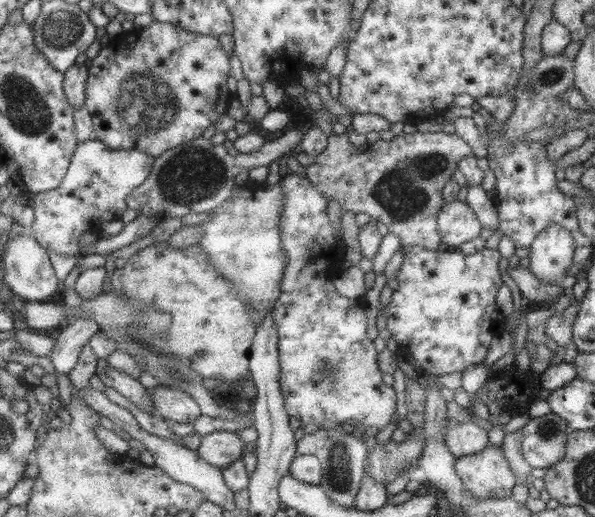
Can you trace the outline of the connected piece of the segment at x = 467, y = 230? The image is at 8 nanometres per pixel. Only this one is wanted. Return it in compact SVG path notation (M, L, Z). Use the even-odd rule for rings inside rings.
M459 197L444 202L436 216L436 229L444 248L457 249L479 235L482 226L474 212Z

